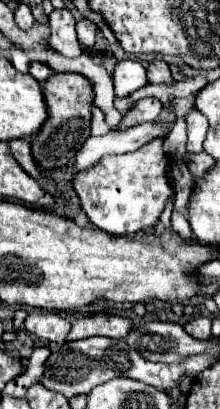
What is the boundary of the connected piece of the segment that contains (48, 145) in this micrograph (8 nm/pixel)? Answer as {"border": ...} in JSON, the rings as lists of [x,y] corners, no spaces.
{"border":[[[51,74],[51,78],[43,82],[43,98],[47,102],[47,120],[31,142],[31,154],[41,170],[53,170],[69,164],[89,138],[93,90],[89,80],[81,74]]]}

